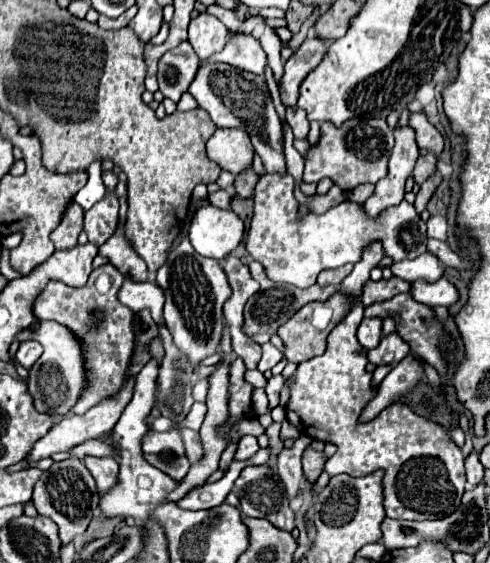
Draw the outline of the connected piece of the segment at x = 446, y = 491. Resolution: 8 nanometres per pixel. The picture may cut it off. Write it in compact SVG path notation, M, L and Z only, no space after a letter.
M378 242L364 250L364 256L354 270L342 280L340 292L354 300L348 316L328 334L328 348L322 356L300 362L290 384L290 402L286 418L310 438L336 444L336 454L326 462L330 476L350 474L366 476L384 470L384 510L388 518L396 520L436 520L452 514L462 500L466 472L460 448L452 438L432 420L414 414L408 406L396 404L384 408L372 422L358 424L358 416L366 402L376 396L370 386L372 374L366 372L366 348L360 346L356 330L364 318L365 307L356 304L358 290L370 278L370 270L382 260Z

